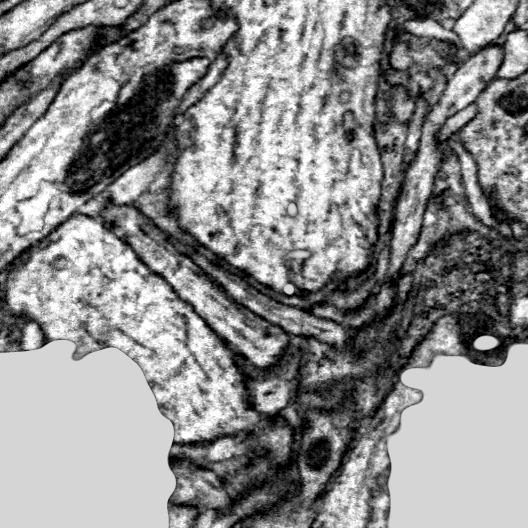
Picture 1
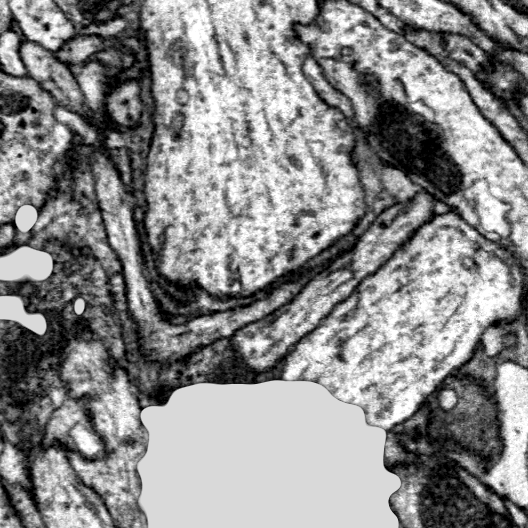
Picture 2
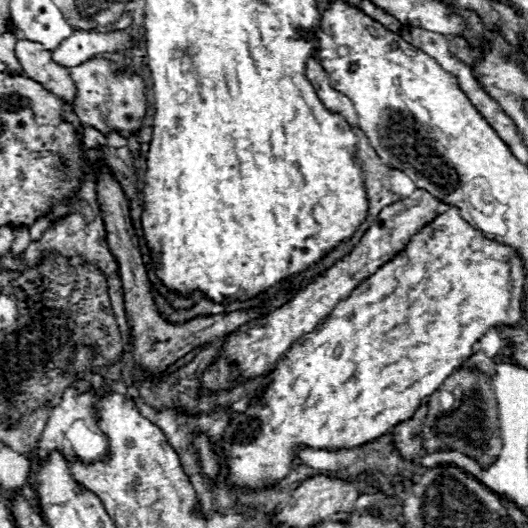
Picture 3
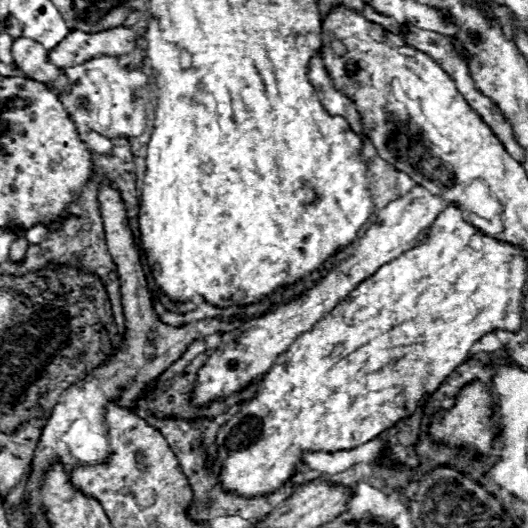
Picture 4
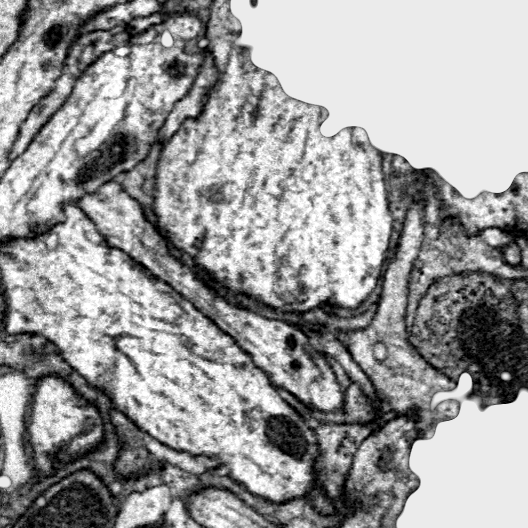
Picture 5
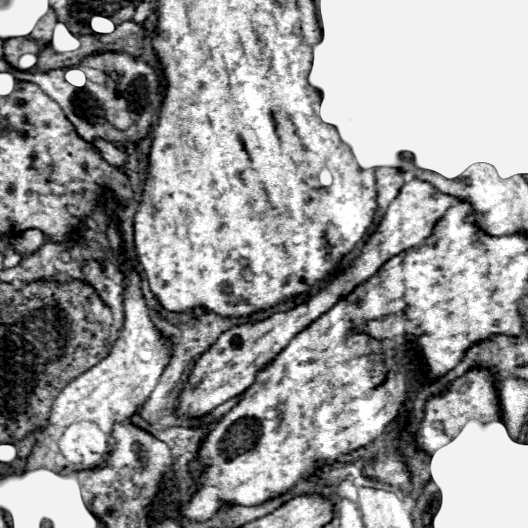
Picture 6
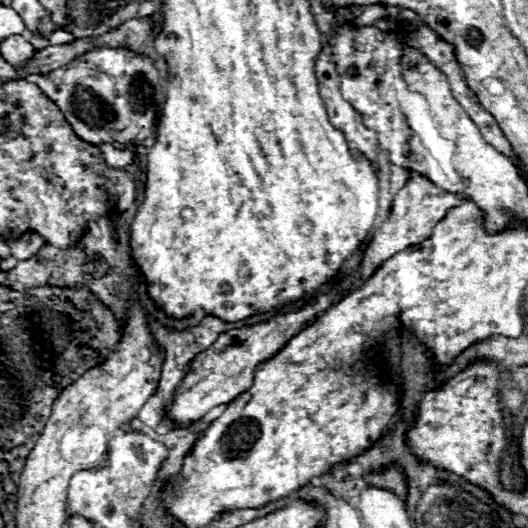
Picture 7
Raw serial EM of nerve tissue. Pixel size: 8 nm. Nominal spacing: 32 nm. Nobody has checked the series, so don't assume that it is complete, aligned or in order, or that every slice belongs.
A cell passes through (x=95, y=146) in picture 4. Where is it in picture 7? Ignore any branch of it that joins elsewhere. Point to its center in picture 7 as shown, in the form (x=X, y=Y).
(x=119, y=159)

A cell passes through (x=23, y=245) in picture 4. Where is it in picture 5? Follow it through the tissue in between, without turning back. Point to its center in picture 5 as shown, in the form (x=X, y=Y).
(x=512, y=255)

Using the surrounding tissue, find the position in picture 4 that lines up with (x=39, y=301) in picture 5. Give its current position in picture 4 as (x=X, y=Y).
(x=488, y=301)

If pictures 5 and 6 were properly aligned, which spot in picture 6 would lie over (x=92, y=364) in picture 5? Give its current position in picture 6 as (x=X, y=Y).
(x=435, y=364)

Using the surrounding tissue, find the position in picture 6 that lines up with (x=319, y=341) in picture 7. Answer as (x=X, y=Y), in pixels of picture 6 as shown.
(x=319, y=341)

